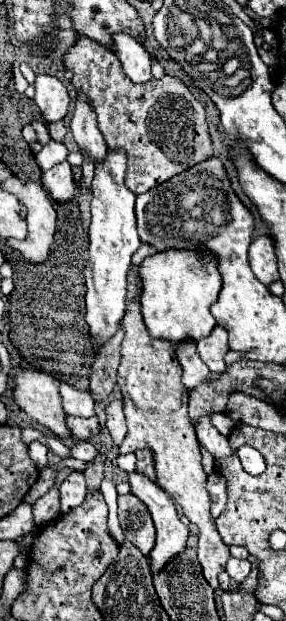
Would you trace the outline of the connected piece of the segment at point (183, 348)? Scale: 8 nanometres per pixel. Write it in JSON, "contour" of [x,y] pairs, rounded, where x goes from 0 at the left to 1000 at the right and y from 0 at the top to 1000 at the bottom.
{"contour":[[[682,549],[626,552],[619,556],[619,578],[640,591],[640,620],[654,626],[675,626],[675,623],[703,620],[731,607],[731,594],[703,581],[703,575],[682,562]]]}

